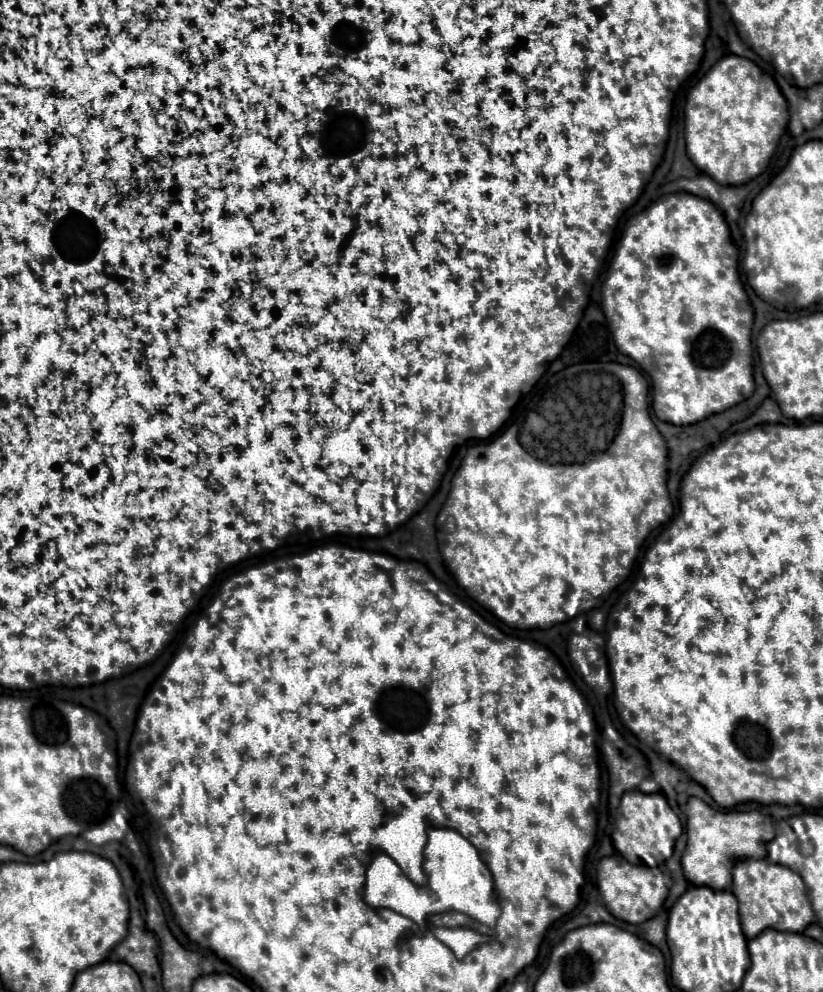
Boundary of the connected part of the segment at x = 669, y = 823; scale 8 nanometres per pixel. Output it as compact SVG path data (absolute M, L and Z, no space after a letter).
M628 791L622 795L620 807L614 819L612 841L616 851L633 865L658 867L666 859L670 859L674 851L676 839L682 835L682 823L678 815L670 809L666 797L662 793L646 795L642 791Z

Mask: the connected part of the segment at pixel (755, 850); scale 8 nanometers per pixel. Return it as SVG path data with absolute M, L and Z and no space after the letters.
M690 797L686 805L686 837L688 845L682 855L684 877L692 885L730 889L732 867L738 859L766 857L766 845L774 839L774 825L768 815L762 815L758 811L720 813L706 805L702 799Z

